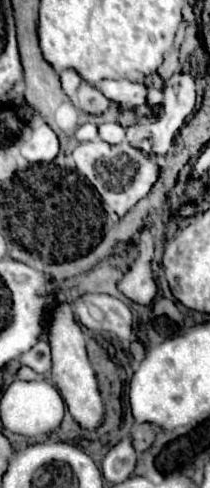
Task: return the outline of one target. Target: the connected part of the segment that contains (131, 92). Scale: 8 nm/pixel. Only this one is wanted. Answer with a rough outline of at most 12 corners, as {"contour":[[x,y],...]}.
{"contour":[[104,81],[100,91],[122,109],[160,117],[150,107],[146,85],[134,81]]}

